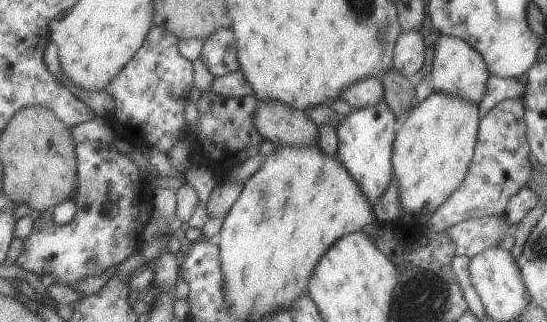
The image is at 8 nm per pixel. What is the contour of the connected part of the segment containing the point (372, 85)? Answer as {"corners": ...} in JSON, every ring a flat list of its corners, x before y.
{"corners":[[367,77,351,83,341,91,339,99,351,109,360,109,376,105,383,98,383,87,380,79]]}

